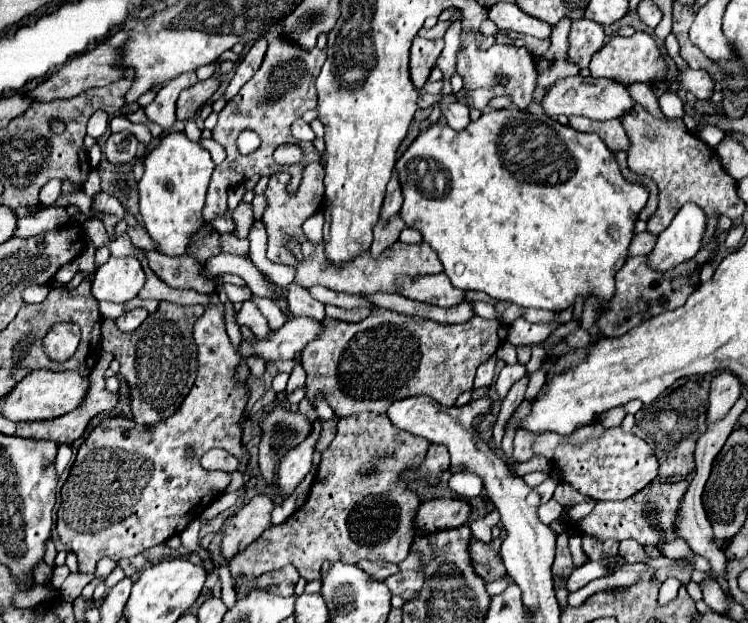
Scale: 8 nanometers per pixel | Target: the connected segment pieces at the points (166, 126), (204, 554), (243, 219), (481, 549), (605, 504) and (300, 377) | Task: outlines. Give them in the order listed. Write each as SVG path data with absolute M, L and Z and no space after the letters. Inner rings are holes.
M190 71L190 73L182 73L180 77L168 81L156 95L156 99L144 107L144 113L150 121L158 123L164 131L170 131L174 121L176 121L176 111L174 111L174 105L178 101L178 95L180 91L188 89L190 85L194 85L198 81L196 73Z
M195 519L190 522L188 527L179 535L181 543L184 547L190 551L196 551L201 559L209 559L209 554L206 549L202 548L199 543L199 531L202 522L199 519Z
M244 205L244 207L236 207L232 211L232 219L236 223L236 235L238 237L248 237L248 231L254 223L254 217L252 217L252 207L250 205Z
M472 537L470 539L470 561L472 561L472 567L476 569L476 575L480 575L484 581L496 581L500 577L506 575L506 569L500 561L500 549L502 539L492 538L490 543L482 543L480 539Z
M658 479L648 485L648 489L636 493L628 501L598 501L594 509L576 525L568 525L568 529L578 531L580 535L592 535L596 539L636 539L644 547L656 547L672 541L672 517L676 517L676 505L680 497L684 497L688 489L688 481L678 483L660 483Z
M296 355L294 357L294 369L292 369L292 375L290 375L290 379L288 379L288 387L286 387L286 393L292 393L294 389L298 389L298 387L302 387L304 385L304 381L306 381L306 371L302 369L302 363L300 363L300 355Z

